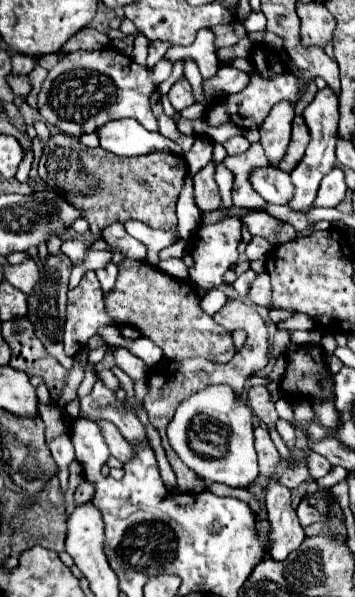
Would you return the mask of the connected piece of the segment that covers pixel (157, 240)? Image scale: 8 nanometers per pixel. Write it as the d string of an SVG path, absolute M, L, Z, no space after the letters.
M126 221L124 223L126 231L136 237L138 241L142 241L148 249L148 255L146 255L146 261L152 263L154 267L158 267L160 263L160 251L168 245L174 243L174 235L176 235L176 227L168 229L168 231L162 231L162 229L150 229L148 225L140 223L140 221Z

